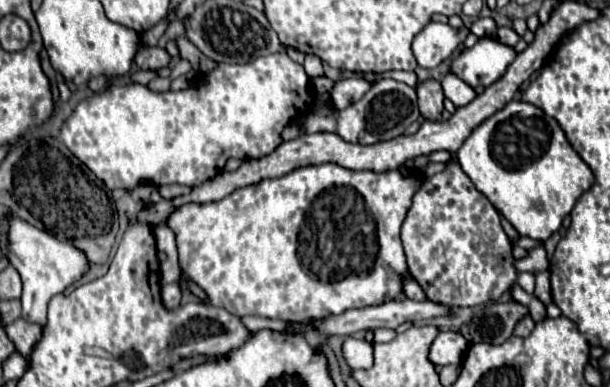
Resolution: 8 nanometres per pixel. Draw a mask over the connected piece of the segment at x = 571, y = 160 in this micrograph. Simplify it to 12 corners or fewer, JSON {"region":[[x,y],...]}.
{"region":[[522,100],[454,158],[542,242],[594,184],[560,124]]}

